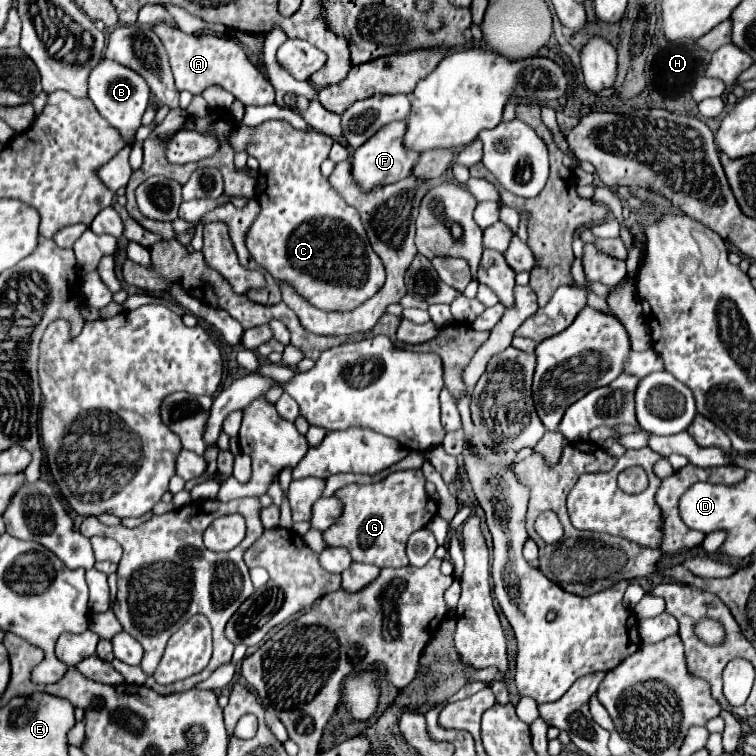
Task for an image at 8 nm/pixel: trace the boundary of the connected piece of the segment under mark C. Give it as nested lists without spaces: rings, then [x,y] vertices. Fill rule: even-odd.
[[[268,120],[260,126],[236,124],[230,136],[234,152],[246,152],[260,162],[260,178],[256,184],[256,200],[262,206],[256,222],[252,224],[246,246],[254,260],[266,268],[276,280],[288,280],[310,304],[322,310],[346,312],[372,298],[384,284],[384,266],[372,250],[366,230],[358,212],[344,202],[342,196],[332,192],[328,180],[320,174],[320,164],[328,158],[332,138],[316,130],[300,132],[286,120]]]

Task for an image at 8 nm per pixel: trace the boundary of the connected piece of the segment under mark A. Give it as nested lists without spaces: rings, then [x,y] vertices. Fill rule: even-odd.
[[[166,22],[154,24],[152,30],[162,40],[164,48],[168,52],[178,90],[202,94],[210,86],[222,86],[224,90],[232,92],[246,106],[264,106],[264,104],[276,102],[274,86],[264,76],[264,72],[256,64],[252,64],[252,60],[244,52],[244,46],[238,44],[234,38],[206,34],[206,32],[186,34]]]

